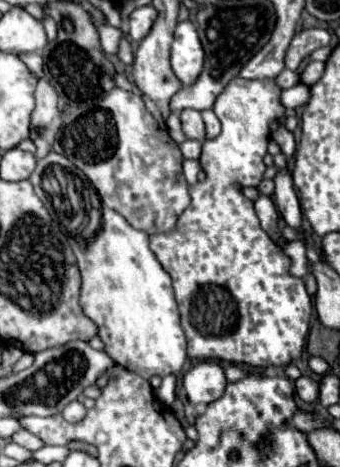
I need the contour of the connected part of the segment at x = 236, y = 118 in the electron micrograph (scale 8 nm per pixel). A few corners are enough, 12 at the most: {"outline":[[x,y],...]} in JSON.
{"outline":[[235,77],[175,229],[149,237],[189,357],[303,353],[305,283],[241,193],[263,179],[273,79]]}

